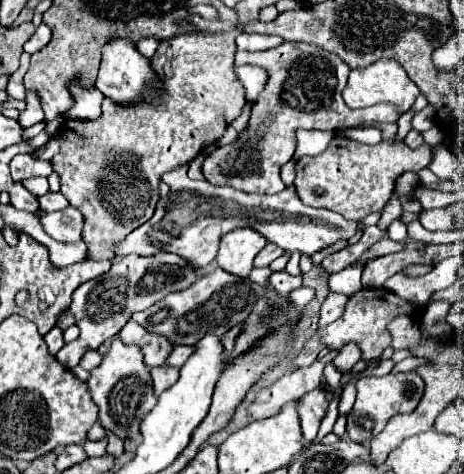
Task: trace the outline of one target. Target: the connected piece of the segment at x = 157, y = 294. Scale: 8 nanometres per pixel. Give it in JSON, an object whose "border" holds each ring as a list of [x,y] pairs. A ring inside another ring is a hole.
{"border":[[[157,253],[153,257],[127,255],[121,261],[115,261],[107,273],[81,285],[81,289],[73,293],[69,309],[75,315],[75,325],[81,329],[81,335],[61,347],[61,351],[57,353],[57,361],[67,369],[75,367],[87,351],[95,351],[107,339],[115,337],[133,313],[149,309],[173,291],[187,289],[205,273],[207,269],[191,269],[181,257],[173,253]]]}

